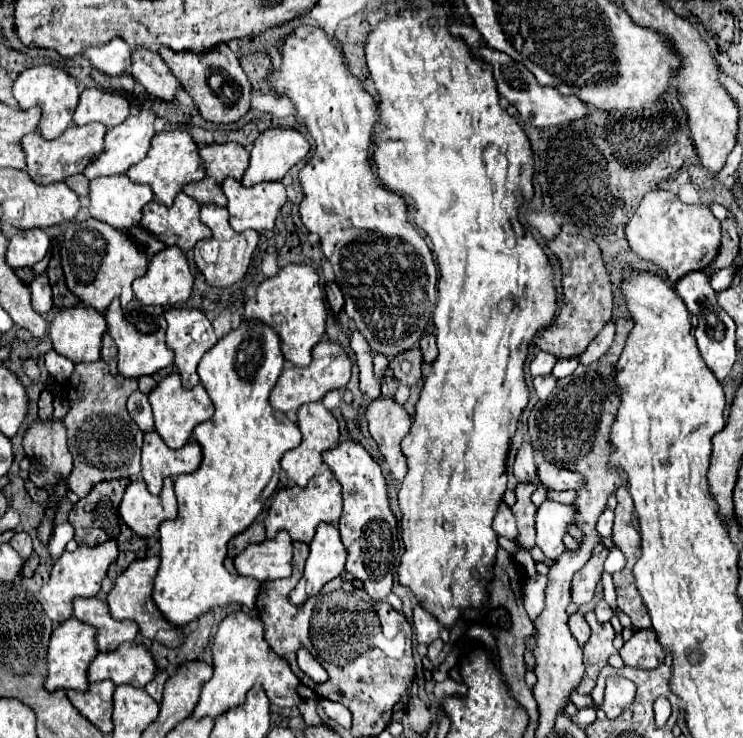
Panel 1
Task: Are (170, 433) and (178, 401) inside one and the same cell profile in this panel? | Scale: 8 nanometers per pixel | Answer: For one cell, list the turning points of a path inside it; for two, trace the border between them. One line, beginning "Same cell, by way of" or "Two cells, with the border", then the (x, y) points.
Same cell, by way of (168, 415)

